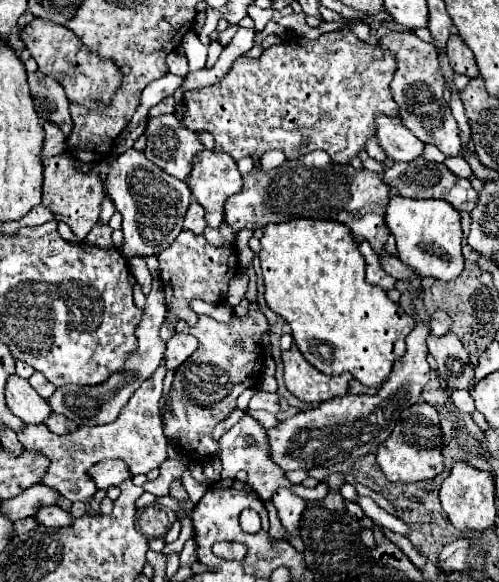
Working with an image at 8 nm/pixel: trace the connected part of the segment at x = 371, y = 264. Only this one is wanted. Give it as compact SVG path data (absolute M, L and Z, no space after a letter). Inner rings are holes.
M362 240L362 242L360 242L360 252L362 252L364 258L366 258L366 280L368 280L370 284L382 286L384 290L394 288L396 278L392 278L392 276L382 268L380 254L372 248L372 244L368 244L366 240Z

